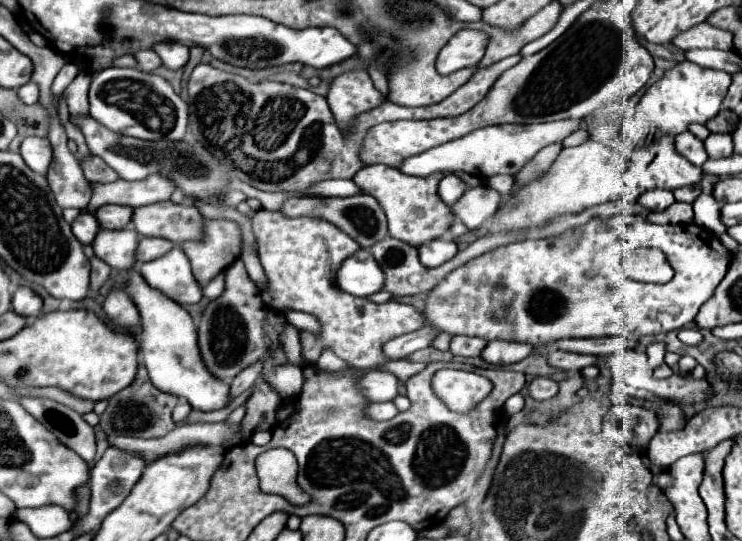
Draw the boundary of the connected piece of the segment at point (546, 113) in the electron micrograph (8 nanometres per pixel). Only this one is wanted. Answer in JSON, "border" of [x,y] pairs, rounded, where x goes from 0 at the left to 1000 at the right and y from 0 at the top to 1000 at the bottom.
{"border":[[[802,6],[794,20],[788,20],[775,46],[770,46],[751,76],[745,76],[732,94],[705,105],[697,124],[681,131],[667,157],[659,165],[651,187],[646,187],[635,205],[611,216],[611,220],[584,220],[584,224],[530,224],[530,227],[511,227],[500,235],[492,250],[487,272],[487,298],[492,305],[519,301],[524,309],[538,309],[538,298],[570,283],[581,272],[602,264],[608,257],[619,257],[640,238],[656,231],[675,231],[675,227],[735,227],[735,224],[756,224],[756,220],[783,220],[799,209],[807,198],[821,190],[845,183],[856,176],[867,157],[872,157],[880,135],[880,105],[875,94],[858,76],[848,17],[837,13],[837,6]]]}

